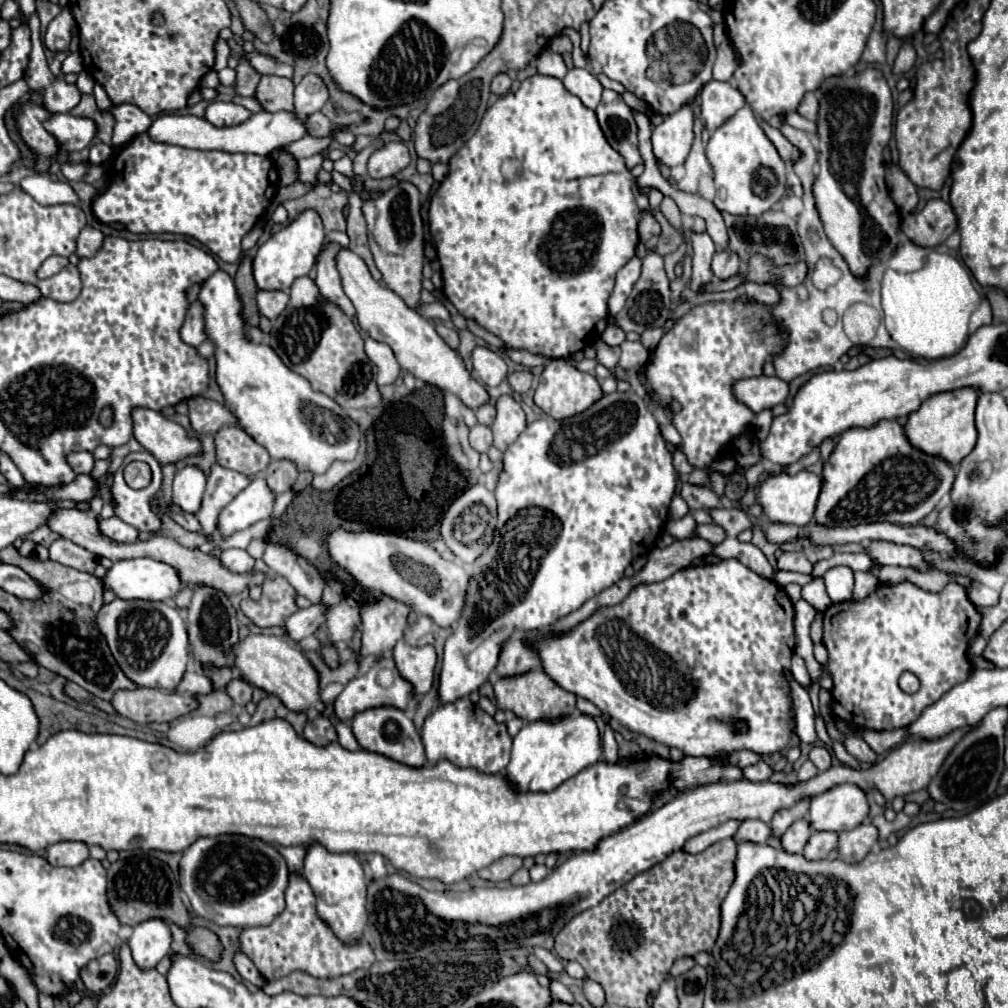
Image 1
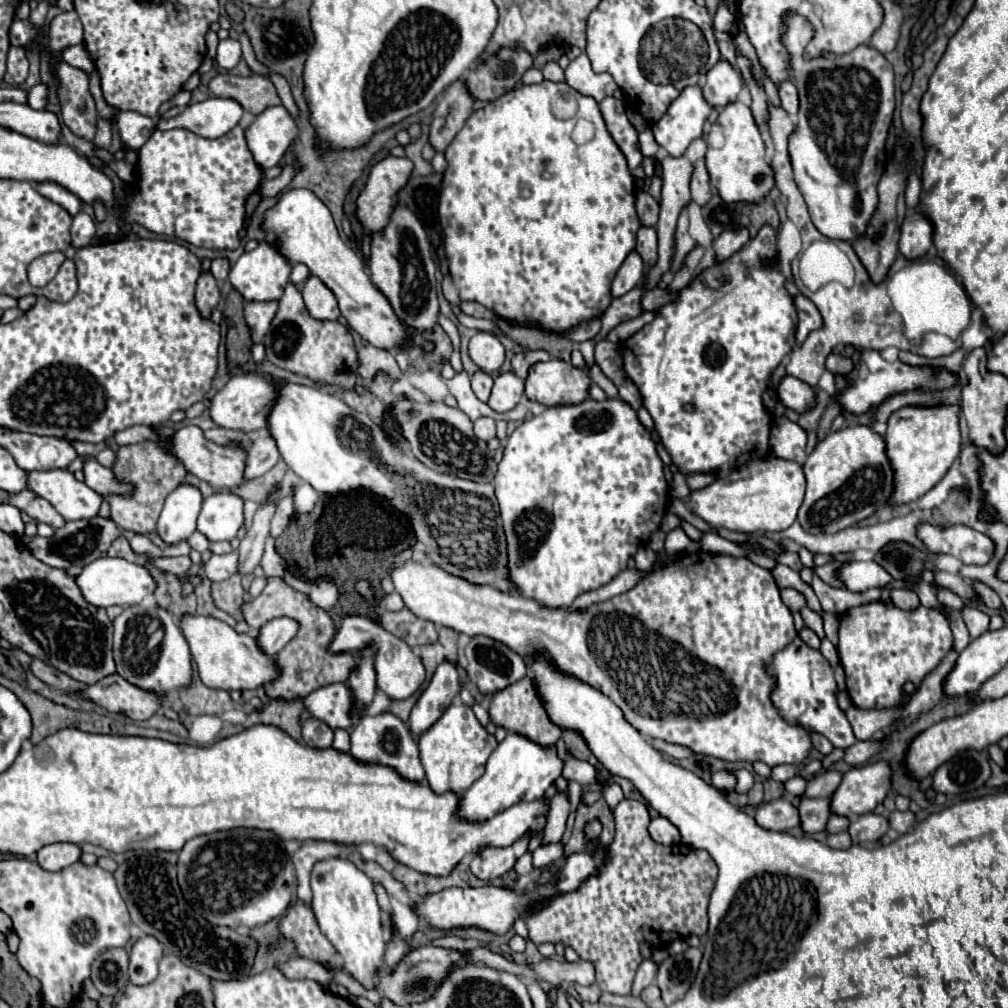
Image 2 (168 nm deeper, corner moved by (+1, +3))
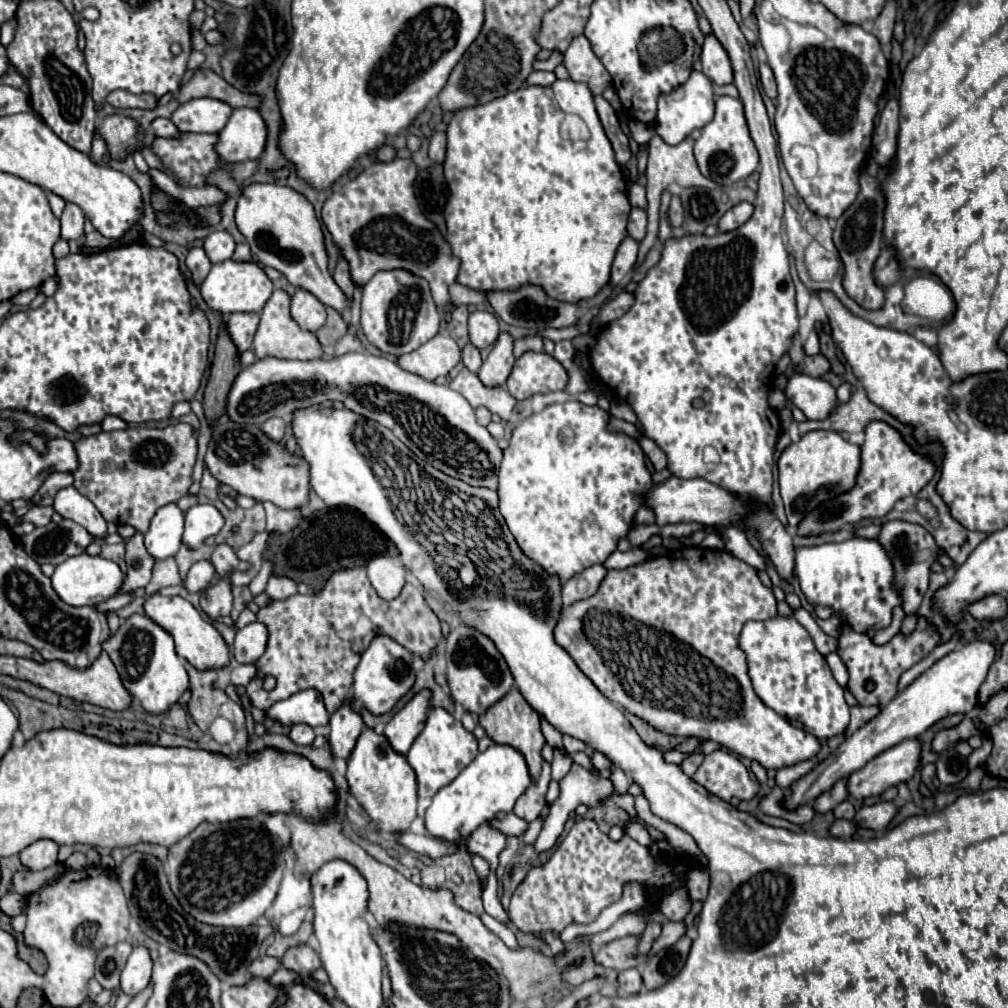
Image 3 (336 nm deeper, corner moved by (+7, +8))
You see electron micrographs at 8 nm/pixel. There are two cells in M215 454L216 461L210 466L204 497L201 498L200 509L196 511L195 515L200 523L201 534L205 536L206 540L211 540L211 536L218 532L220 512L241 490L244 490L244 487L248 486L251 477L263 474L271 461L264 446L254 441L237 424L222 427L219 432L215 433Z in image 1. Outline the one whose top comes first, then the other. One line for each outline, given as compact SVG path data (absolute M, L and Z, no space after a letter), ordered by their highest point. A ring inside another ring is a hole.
M237 424L222 427L215 433L215 454L221 466L248 477L263 474L271 461L264 446L254 441Z
M216 460L210 466L205 486L204 497L201 498L200 509L196 511L196 518L200 523L201 534L206 540L211 540L218 532L218 517L238 495L244 487L248 486L251 477L241 472L224 468Z

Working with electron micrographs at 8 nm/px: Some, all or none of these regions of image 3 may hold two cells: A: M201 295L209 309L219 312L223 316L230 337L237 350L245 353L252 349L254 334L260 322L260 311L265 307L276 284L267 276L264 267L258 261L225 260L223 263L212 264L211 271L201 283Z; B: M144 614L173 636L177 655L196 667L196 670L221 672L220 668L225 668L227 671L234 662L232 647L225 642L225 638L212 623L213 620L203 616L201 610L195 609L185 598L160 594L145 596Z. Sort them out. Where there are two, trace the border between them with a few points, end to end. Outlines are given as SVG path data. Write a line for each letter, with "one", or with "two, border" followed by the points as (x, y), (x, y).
A: two, border (259, 313), (232, 312), (223, 316)
B: one

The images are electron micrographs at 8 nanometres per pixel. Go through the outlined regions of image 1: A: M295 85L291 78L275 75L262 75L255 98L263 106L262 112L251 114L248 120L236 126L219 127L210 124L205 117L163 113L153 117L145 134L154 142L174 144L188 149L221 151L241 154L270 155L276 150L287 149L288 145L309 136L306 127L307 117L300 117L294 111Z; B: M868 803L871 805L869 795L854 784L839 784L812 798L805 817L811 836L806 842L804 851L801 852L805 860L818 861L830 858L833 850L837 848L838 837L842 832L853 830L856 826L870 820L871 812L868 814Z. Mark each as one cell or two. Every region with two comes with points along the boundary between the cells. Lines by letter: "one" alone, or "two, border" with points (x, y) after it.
A: two, border (263, 111), (278, 110), (293, 111)
B: two, border (811, 831), (826, 830), (835, 832), (838, 835)

